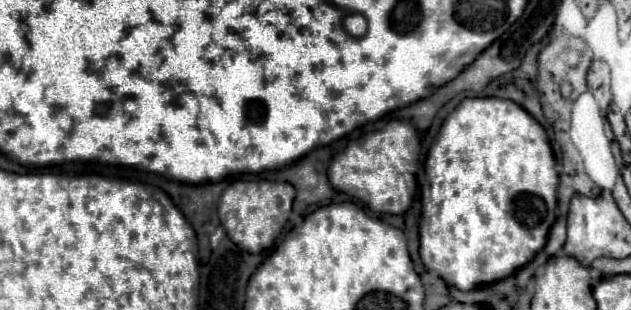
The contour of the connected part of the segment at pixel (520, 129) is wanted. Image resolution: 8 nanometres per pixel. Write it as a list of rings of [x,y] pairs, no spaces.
[[[465,98],[443,122],[439,136],[433,142],[425,160],[425,182],[422,183],[420,189],[421,202],[424,205],[422,205],[419,232],[419,254],[425,268],[431,272],[437,272],[449,286],[455,286],[459,290],[475,290],[481,284],[491,284],[491,282],[497,282],[497,280],[511,276],[527,262],[531,262],[535,258],[535,254],[545,246],[547,234],[555,222],[557,184],[559,184],[559,176],[555,172],[555,158],[553,158],[553,150],[551,150],[551,144],[547,140],[547,134],[545,134],[543,126],[527,110],[523,110],[513,100],[503,100],[503,98]]]

